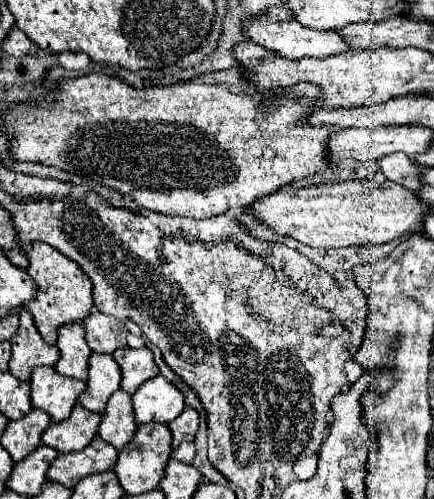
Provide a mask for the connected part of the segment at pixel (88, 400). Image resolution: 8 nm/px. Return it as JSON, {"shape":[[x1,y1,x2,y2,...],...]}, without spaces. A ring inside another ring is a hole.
{"shape":[[93,353,89,359,87,391,79,397,79,403,95,413,105,413,109,397,121,389,121,369,111,355]]}

